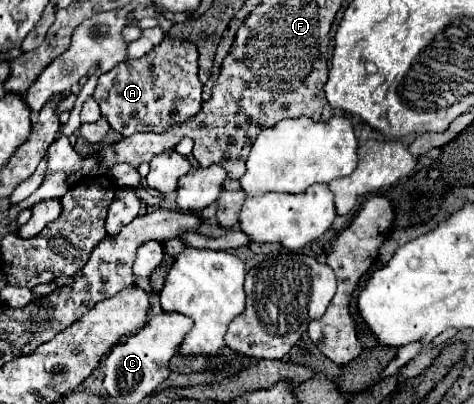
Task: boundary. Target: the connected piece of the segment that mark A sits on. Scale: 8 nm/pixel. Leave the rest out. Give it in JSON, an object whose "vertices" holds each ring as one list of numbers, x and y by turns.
{"vertices":[[166,36,142,58,120,62,102,74,94,100,98,100,110,128,122,136,132,136,134,132,162,132,186,122,202,108,196,46,190,40]]}

